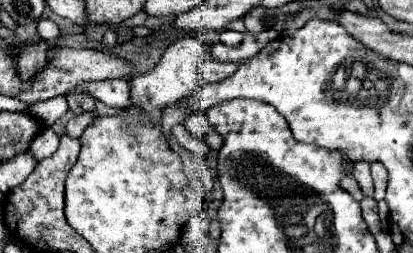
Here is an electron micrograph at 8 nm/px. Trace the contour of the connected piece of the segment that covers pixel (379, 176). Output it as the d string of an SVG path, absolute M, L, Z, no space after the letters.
M372 163L370 167L372 167L372 179L374 179L374 199L382 201L386 195L386 183L388 183L386 169L382 163Z

